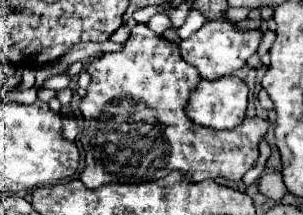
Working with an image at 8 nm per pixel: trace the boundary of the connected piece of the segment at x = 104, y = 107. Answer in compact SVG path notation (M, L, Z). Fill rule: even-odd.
M137 23L131 29L129 41L117 53L103 53L101 57L87 63L87 73L91 75L91 83L87 87L87 95L79 103L79 111L83 115L83 131L81 143L85 149L85 169L79 179L89 187L97 189L107 183L143 183L157 181L167 177L171 171L181 171L191 177L193 183L207 179L227 179L241 181L241 177L255 165L259 155L261 137L267 133L267 121L261 117L245 119L239 127L231 131L215 131L201 125L195 125L187 119L179 119L185 115L185 103L193 87L201 81L197 69L183 61L179 53L179 45L167 41L165 37L153 33L143 23ZM147 103L157 103L157 125L143 123L143 109Z

